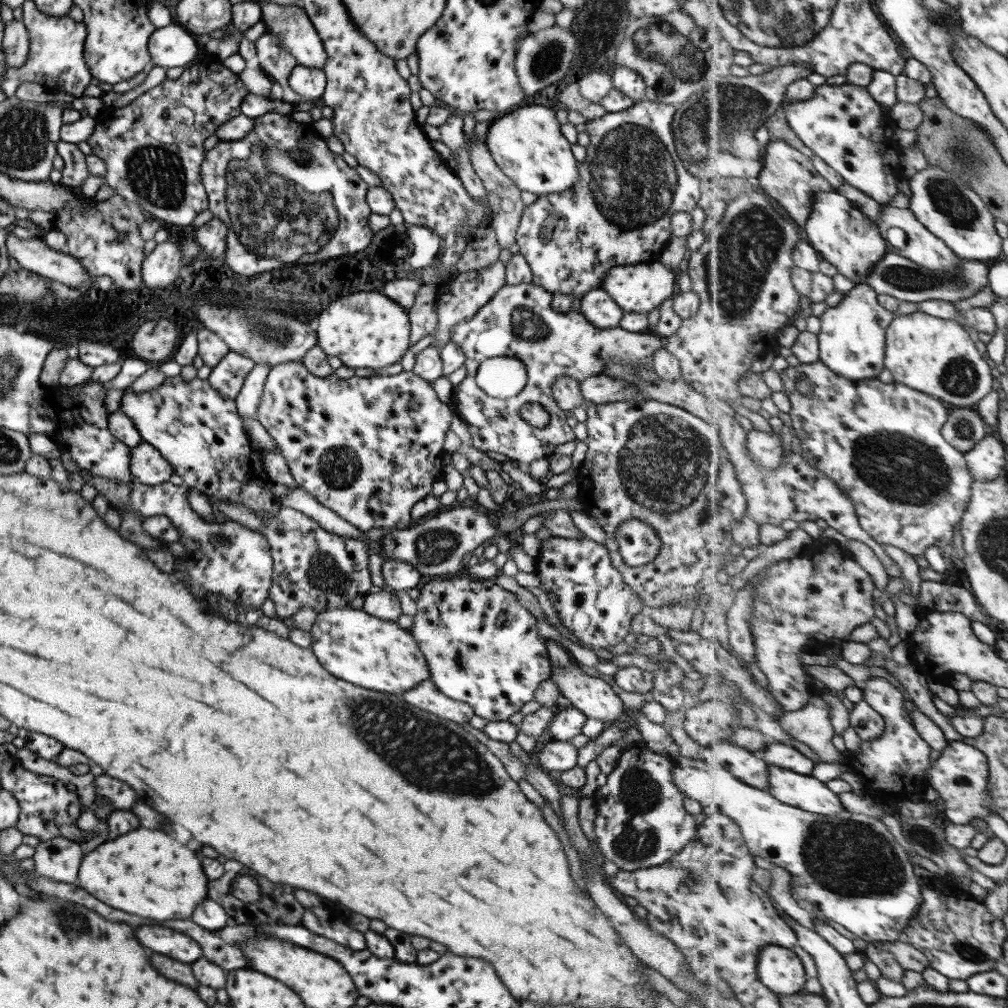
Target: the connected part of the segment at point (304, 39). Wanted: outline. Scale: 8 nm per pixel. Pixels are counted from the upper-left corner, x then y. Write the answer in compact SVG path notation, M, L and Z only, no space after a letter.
M263 2L261 21L266 31L278 35L280 45L286 47L298 64L312 68L324 68L326 49L320 35L304 10L297 4L282 7L273 3Z

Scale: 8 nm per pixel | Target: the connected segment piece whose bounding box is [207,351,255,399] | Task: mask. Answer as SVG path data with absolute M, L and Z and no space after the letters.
M230 351L212 369L207 380L224 398L235 399L254 365L254 360Z

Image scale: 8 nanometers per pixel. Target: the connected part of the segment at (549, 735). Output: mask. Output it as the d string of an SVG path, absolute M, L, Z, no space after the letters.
M559 708L548 725L545 739L561 742L570 741L582 732L586 720L587 717L576 708Z

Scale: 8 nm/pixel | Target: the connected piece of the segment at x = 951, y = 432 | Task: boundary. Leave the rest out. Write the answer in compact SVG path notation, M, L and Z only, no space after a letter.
M952 407L944 434L958 450L969 453L976 445L986 440L990 429L975 407Z

